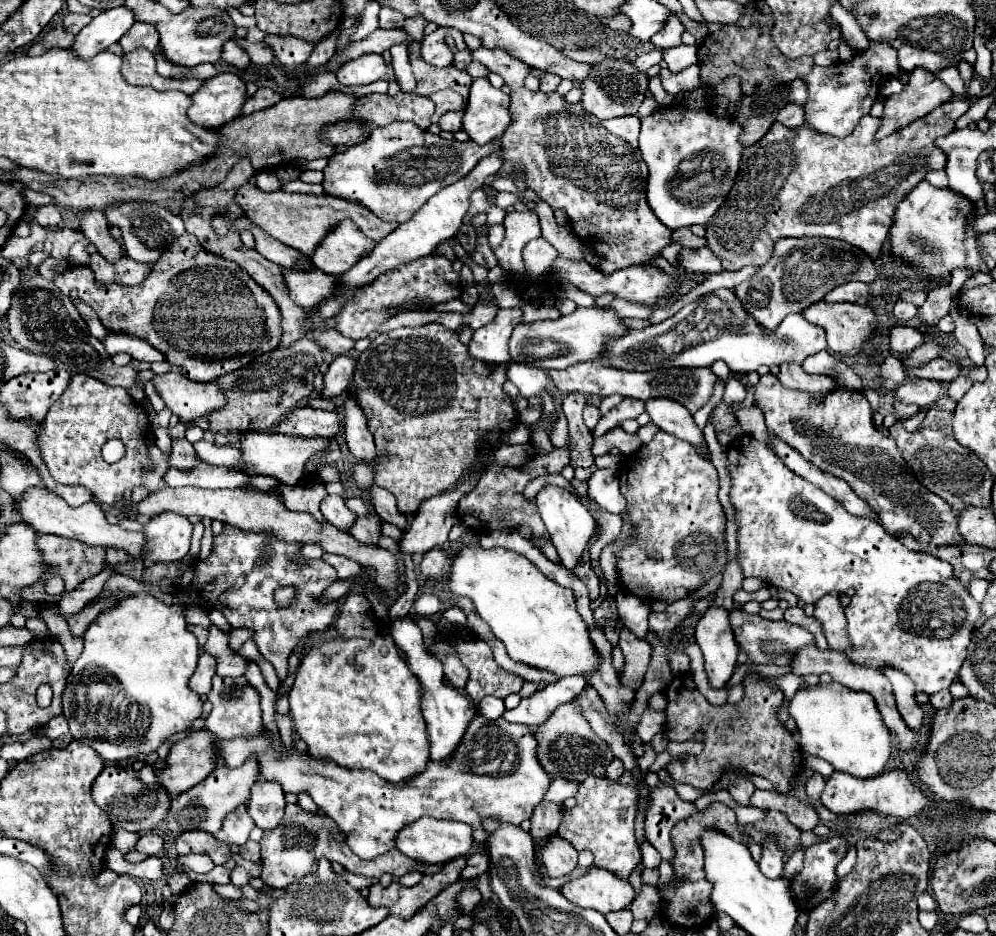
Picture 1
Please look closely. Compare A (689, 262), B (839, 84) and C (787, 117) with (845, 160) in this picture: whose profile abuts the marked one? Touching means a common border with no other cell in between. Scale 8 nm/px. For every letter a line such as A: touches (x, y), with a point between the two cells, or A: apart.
A: touches (716, 256)
B: touches (833, 134)
C: touches (789, 126)

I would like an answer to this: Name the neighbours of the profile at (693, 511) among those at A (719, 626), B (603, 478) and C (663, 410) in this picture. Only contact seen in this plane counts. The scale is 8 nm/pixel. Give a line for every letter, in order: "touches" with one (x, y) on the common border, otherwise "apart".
A: apart
B: touches (620, 493)
C: touches (686, 442)

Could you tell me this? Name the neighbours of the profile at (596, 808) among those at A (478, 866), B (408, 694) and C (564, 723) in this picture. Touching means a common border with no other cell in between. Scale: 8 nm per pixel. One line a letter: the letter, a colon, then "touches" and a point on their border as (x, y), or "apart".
A: apart
B: apart
C: touches (592, 776)

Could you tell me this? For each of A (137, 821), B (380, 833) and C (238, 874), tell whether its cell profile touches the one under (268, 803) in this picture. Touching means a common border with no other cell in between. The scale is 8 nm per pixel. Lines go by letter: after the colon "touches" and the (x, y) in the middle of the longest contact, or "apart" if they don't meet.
A: apart
B: touches (274, 782)
C: apart

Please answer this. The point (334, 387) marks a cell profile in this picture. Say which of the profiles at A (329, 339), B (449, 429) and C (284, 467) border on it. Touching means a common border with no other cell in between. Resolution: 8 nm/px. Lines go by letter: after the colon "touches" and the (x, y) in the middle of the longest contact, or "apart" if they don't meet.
A: touches (341, 354)
B: touches (353, 375)
C: apart

